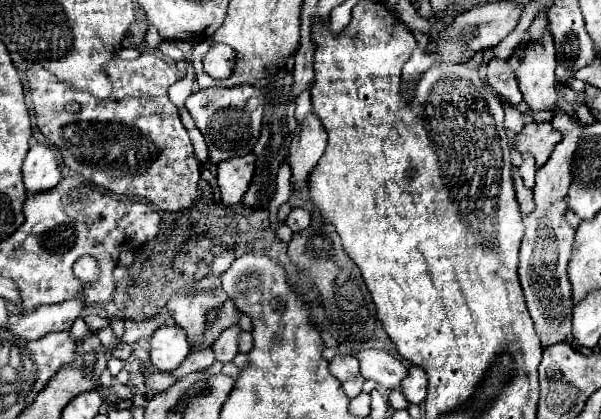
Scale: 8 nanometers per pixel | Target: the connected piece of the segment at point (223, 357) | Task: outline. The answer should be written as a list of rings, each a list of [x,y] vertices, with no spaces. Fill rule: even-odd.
[[[231,326],[227,330],[223,330],[219,334],[219,338],[215,340],[215,344],[211,346],[215,350],[215,358],[223,364],[223,362],[231,362],[233,356],[237,354],[237,342],[239,342],[239,334],[241,328],[239,326]]]

